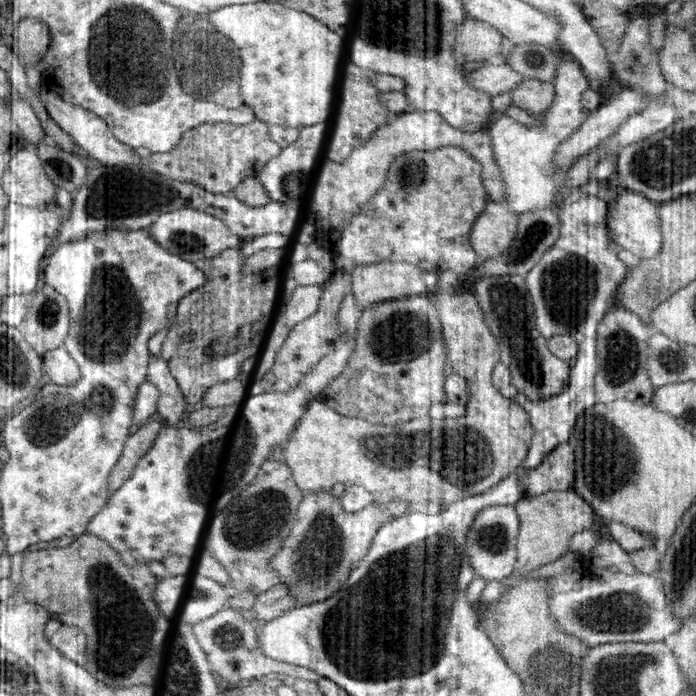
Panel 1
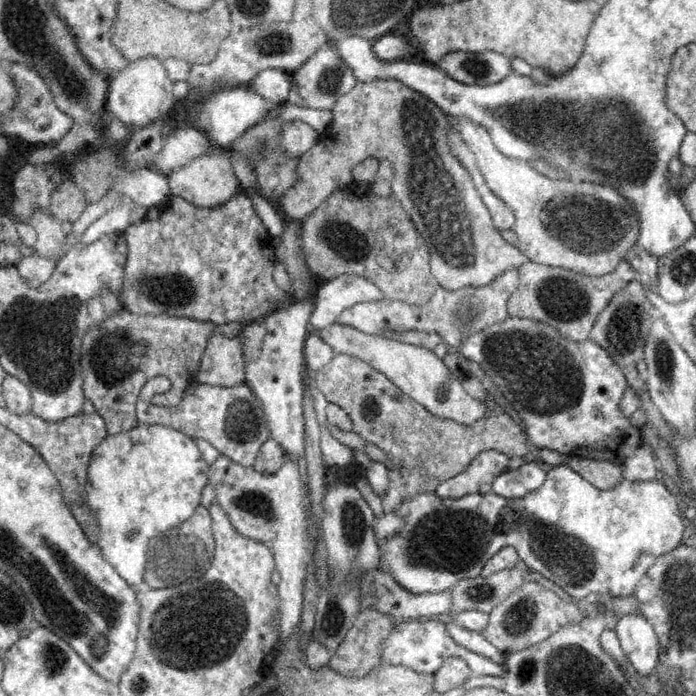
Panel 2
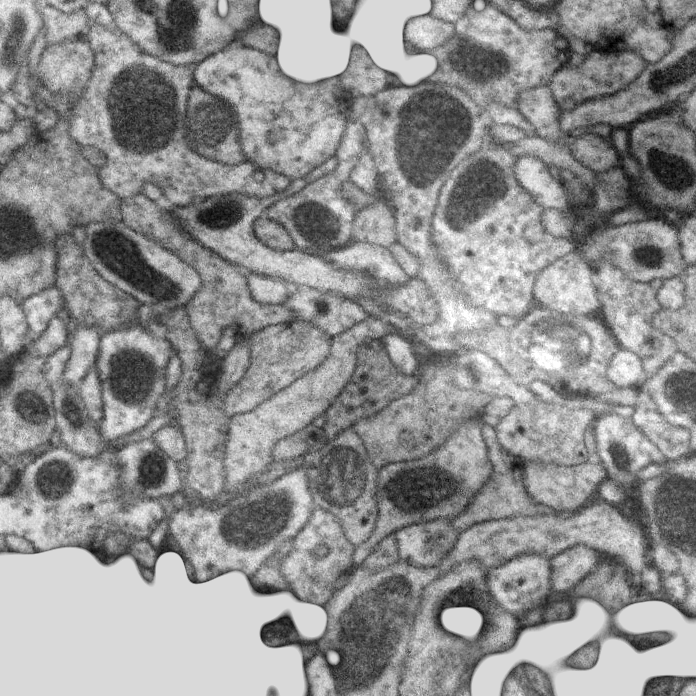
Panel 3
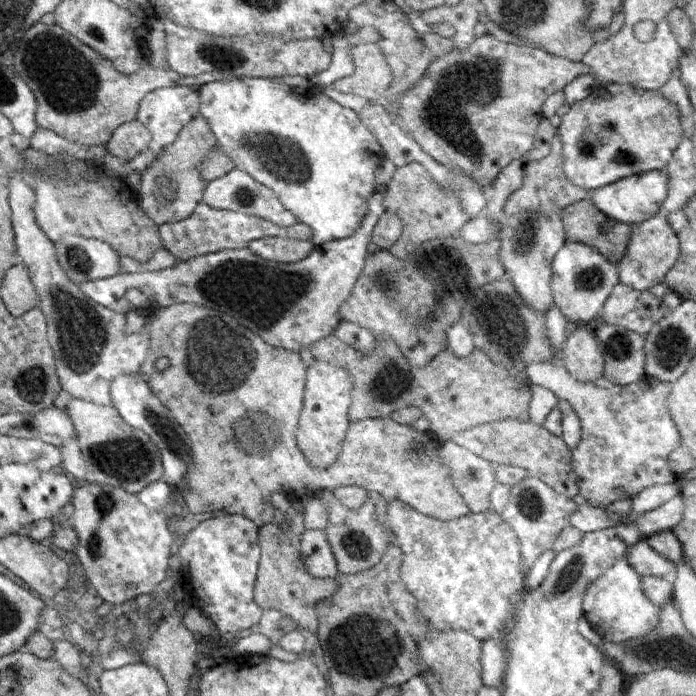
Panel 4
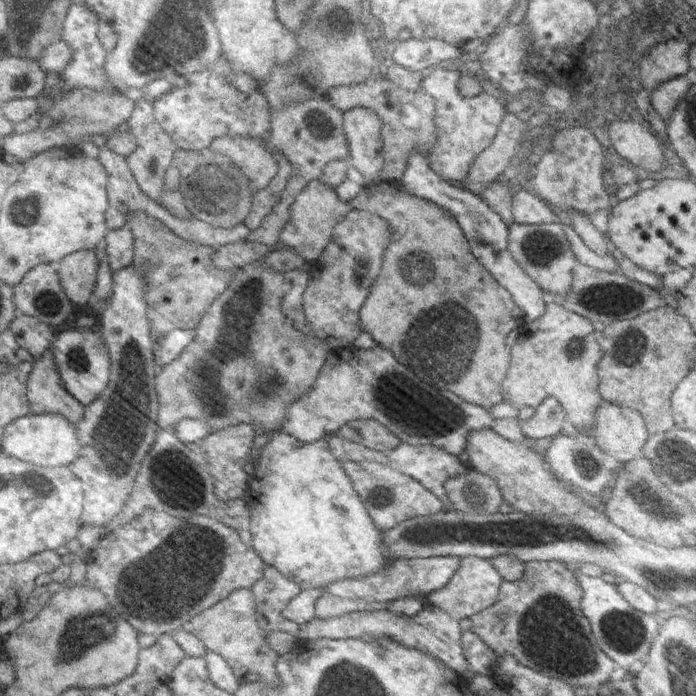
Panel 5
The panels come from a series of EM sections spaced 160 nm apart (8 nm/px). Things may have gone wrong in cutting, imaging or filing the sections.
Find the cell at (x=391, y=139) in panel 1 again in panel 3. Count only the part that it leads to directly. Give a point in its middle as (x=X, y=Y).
(x=375, y=225)

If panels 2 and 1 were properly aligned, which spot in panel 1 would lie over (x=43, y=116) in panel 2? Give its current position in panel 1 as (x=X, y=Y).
(x=637, y=122)

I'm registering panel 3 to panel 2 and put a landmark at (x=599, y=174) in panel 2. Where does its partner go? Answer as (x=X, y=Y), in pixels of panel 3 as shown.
(x=418, y=645)

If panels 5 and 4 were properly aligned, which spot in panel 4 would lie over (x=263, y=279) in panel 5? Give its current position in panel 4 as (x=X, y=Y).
(x=400, y=395)

